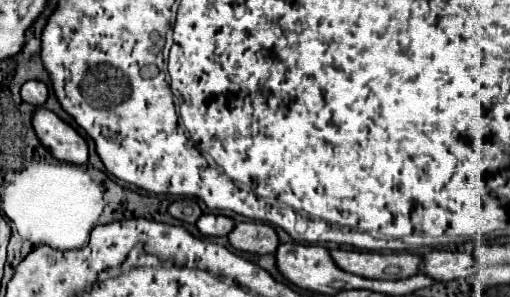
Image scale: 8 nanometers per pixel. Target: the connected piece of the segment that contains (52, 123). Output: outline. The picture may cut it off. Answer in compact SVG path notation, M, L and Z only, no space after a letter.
M38 109L32 117L36 135L40 135L42 145L58 159L74 165L88 163L88 143L86 139L58 115L48 109Z

